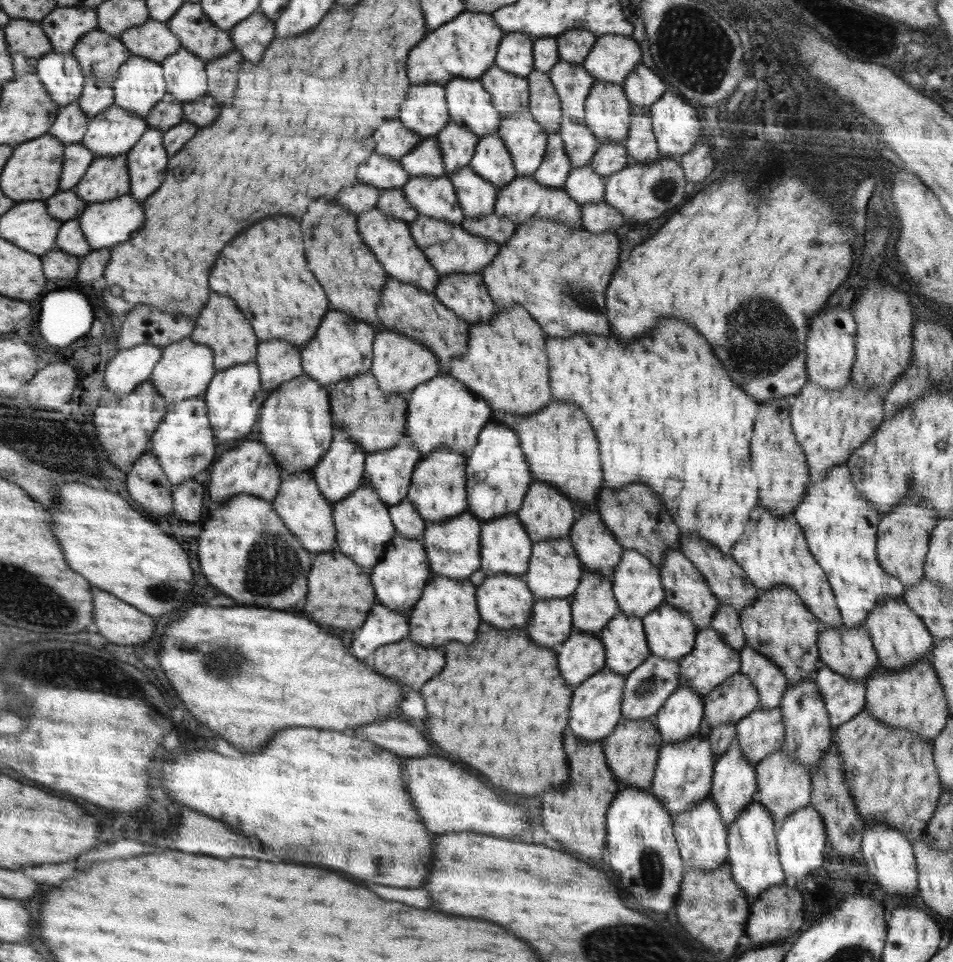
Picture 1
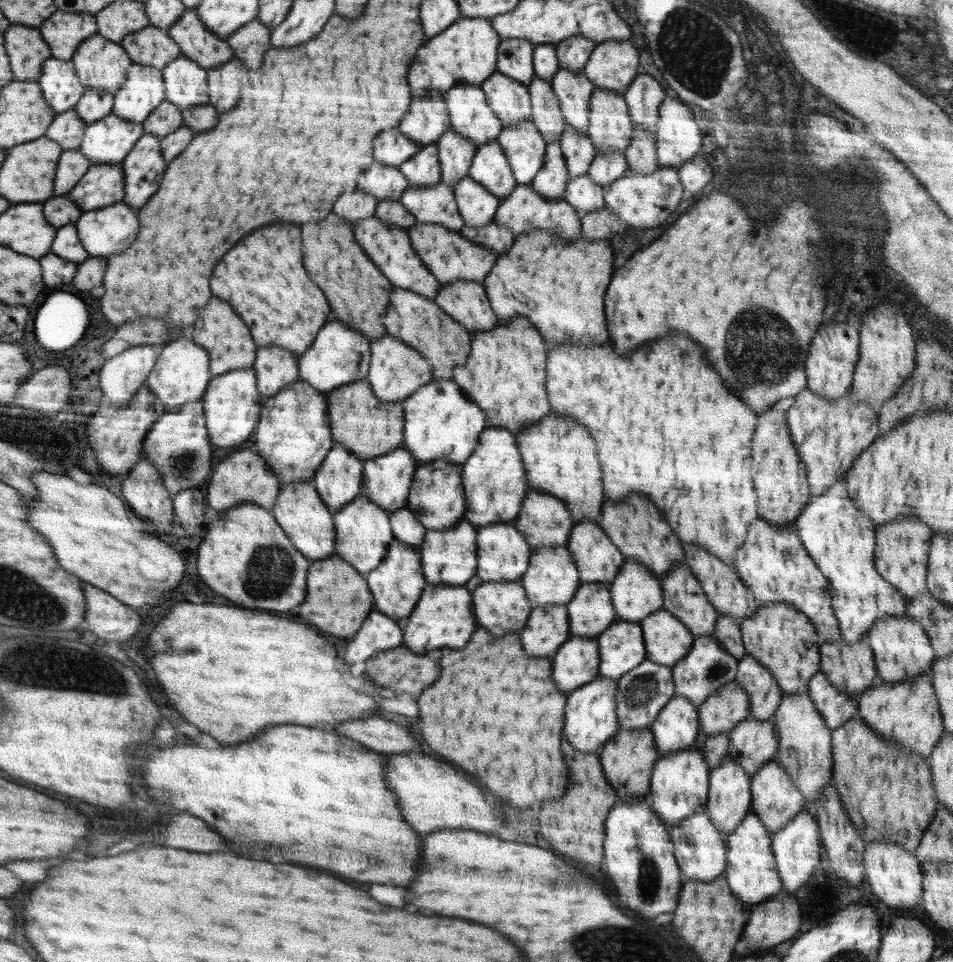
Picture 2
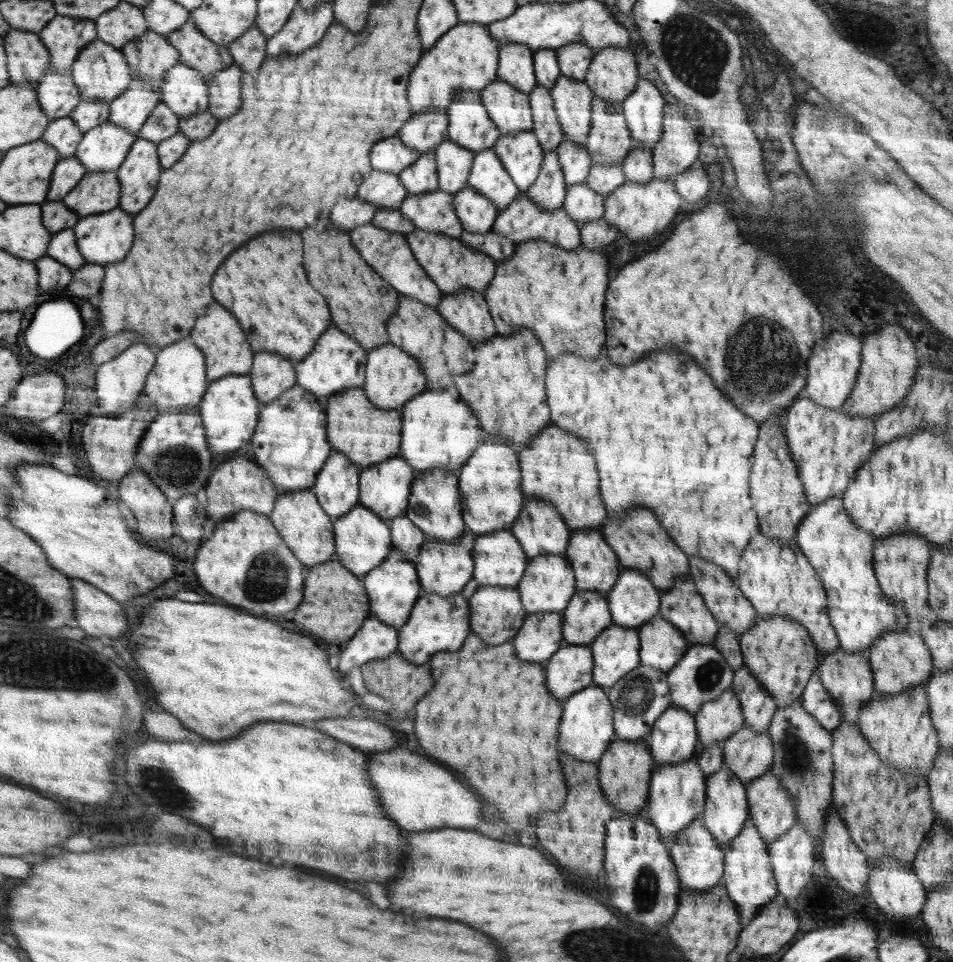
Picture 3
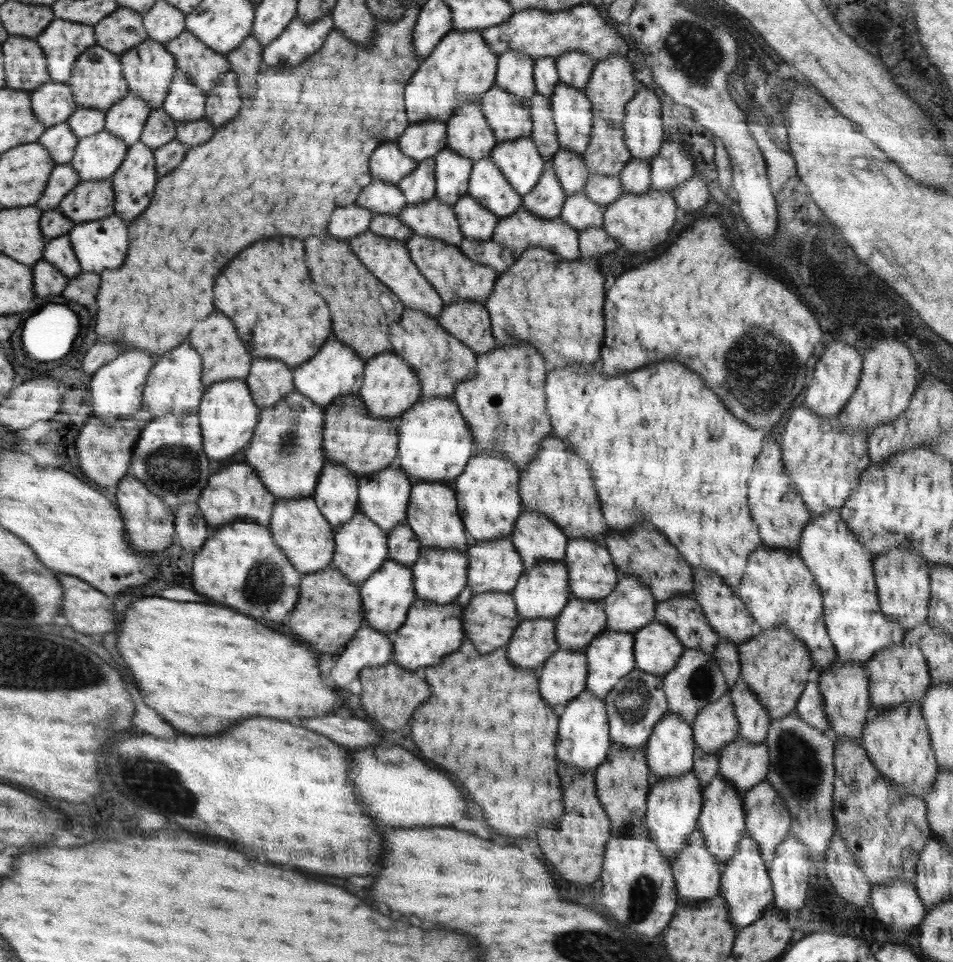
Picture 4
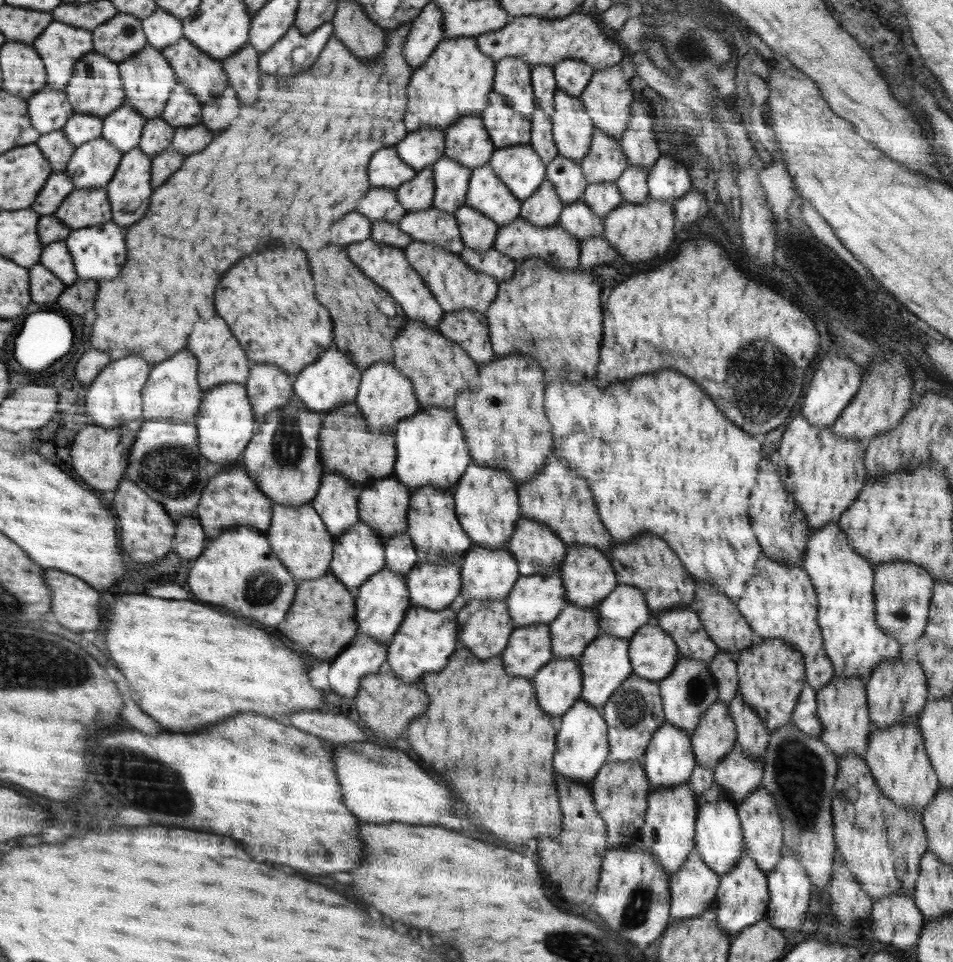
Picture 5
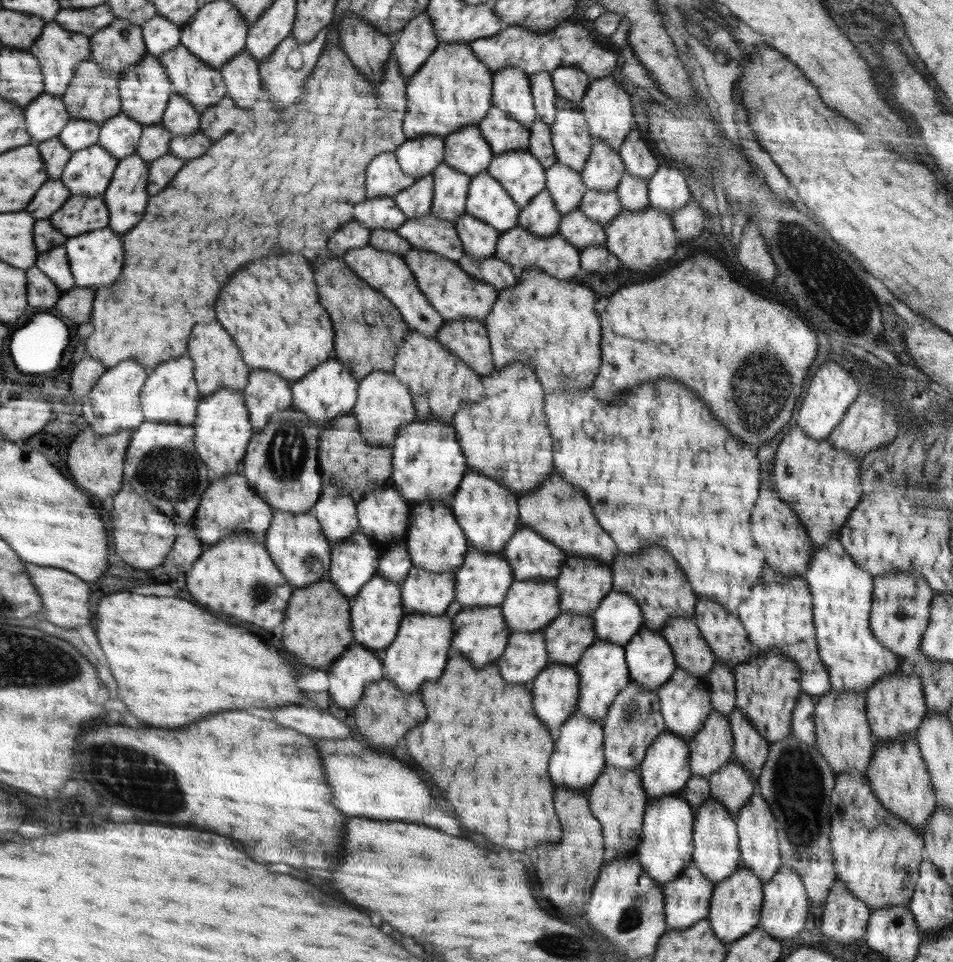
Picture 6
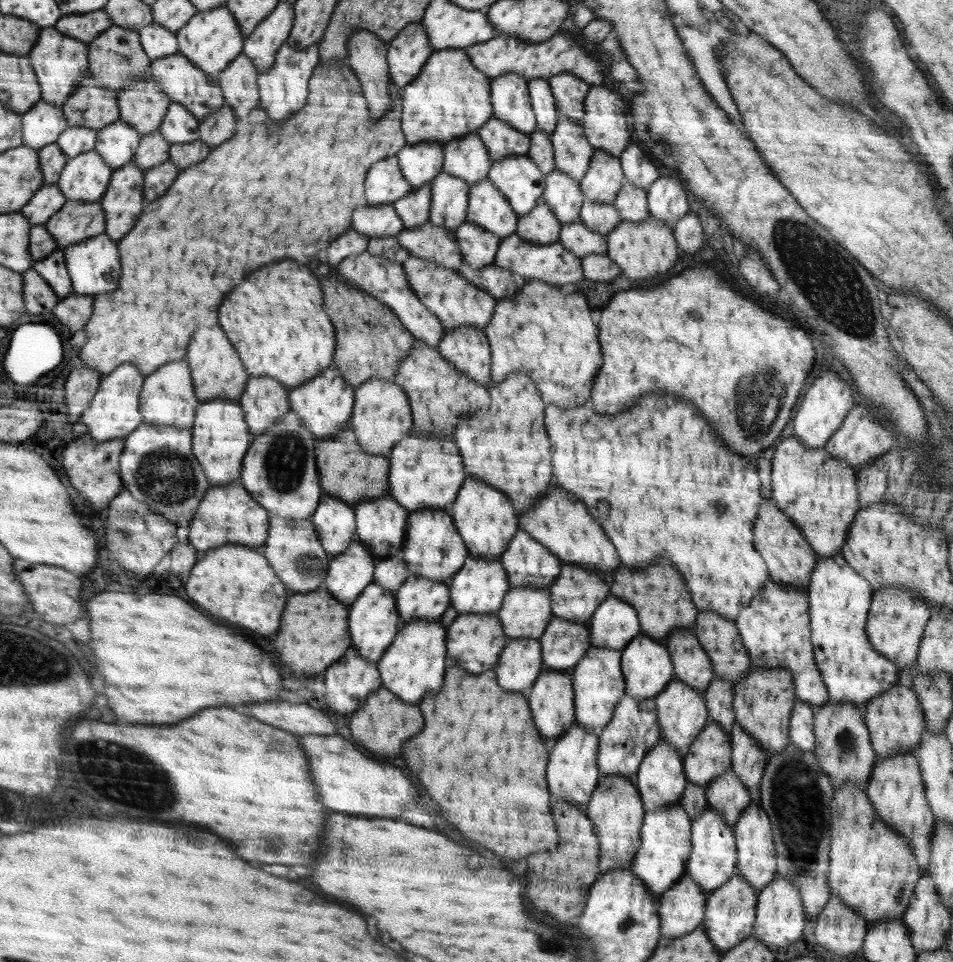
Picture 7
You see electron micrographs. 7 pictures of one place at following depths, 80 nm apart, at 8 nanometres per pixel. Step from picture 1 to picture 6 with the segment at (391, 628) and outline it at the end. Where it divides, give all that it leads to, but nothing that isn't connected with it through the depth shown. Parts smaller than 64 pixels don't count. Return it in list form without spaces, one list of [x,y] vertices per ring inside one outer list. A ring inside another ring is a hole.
[[[353,643],[327,668],[329,695],[341,708],[356,706],[366,686],[384,678],[381,653]]]

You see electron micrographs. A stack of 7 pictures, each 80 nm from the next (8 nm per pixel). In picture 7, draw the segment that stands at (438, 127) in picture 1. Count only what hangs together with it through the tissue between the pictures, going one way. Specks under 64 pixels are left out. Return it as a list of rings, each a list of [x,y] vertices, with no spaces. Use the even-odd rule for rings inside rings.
[[[442,143],[407,145],[395,157],[414,189],[432,183],[443,172],[445,154]]]

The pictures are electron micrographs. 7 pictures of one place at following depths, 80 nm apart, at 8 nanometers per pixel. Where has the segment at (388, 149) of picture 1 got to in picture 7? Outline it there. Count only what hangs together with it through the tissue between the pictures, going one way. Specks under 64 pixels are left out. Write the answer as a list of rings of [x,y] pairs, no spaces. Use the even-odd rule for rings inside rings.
[[[395,156],[376,163],[372,176],[368,176],[368,206],[394,204],[402,200],[413,189],[411,181],[403,175]]]

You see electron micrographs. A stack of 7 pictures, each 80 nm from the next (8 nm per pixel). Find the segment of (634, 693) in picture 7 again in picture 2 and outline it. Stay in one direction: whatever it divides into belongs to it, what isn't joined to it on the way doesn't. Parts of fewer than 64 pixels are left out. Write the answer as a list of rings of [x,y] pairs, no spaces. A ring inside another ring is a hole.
[[[660,610],[639,623],[647,659],[672,668],[692,648],[694,636],[671,612]]]

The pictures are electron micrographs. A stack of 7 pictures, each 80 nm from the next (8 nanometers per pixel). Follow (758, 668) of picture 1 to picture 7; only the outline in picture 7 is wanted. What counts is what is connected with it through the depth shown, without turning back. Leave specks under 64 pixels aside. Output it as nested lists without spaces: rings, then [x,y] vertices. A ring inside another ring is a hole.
[[[735,722],[731,730],[731,768],[746,785],[752,803],[760,803],[760,785],[767,756],[763,748],[754,740],[740,723]]]

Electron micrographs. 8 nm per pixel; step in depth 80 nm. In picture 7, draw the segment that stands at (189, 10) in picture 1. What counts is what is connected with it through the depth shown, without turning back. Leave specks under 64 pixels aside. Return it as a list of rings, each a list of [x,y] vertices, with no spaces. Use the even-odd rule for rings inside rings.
[[[180,52],[152,61],[149,69],[156,84],[167,94],[168,100],[183,104],[198,120],[214,114],[226,102],[219,82],[196,68],[196,65]]]

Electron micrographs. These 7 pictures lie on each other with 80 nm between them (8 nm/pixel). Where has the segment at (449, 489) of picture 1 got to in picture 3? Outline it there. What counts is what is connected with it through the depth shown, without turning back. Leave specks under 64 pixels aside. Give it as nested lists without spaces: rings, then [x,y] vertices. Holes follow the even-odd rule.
[[[444,469],[430,472],[422,471],[415,476],[416,488],[411,488],[410,506],[406,510],[407,517],[430,540],[454,542],[460,540],[466,528],[463,519],[462,491],[459,488],[459,473],[445,471]]]

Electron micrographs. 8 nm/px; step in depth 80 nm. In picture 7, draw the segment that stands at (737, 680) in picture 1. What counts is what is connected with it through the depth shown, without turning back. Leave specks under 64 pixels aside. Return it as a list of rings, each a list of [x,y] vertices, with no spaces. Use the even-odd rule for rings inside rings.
[[[711,721],[690,743],[683,757],[688,782],[708,787],[717,776],[731,768],[731,735]]]

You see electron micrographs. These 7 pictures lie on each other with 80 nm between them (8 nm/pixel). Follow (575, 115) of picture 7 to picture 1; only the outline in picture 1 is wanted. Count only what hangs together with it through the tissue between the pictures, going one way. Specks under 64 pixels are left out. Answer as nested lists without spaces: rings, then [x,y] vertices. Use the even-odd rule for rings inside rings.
[[[575,28],[555,38],[558,43],[559,60],[583,65],[594,47],[597,37],[593,32]]]

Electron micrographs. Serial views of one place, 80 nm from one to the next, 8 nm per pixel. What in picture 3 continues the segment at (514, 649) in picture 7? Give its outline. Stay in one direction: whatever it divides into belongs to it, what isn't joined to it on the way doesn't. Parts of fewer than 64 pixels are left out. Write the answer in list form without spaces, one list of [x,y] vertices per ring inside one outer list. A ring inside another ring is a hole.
[[[559,612],[529,614],[514,638],[516,656],[520,656],[520,660],[542,662],[565,645],[563,615]]]

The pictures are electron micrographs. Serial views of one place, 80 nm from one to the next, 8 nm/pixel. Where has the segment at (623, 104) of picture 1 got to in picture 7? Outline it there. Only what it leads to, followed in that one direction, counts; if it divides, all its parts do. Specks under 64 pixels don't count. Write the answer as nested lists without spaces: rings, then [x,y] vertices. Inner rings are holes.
[[[594,150],[587,173],[579,182],[584,198],[596,204],[610,204],[616,200],[626,177],[622,161],[601,150]]]

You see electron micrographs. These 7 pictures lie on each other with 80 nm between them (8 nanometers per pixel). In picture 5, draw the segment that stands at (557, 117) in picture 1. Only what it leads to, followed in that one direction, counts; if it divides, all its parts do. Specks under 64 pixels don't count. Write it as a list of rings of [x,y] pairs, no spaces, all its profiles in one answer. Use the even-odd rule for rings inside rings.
[[[540,107],[531,114],[531,139],[529,145],[535,149],[542,161],[547,165],[559,155],[552,134],[552,120]]]

